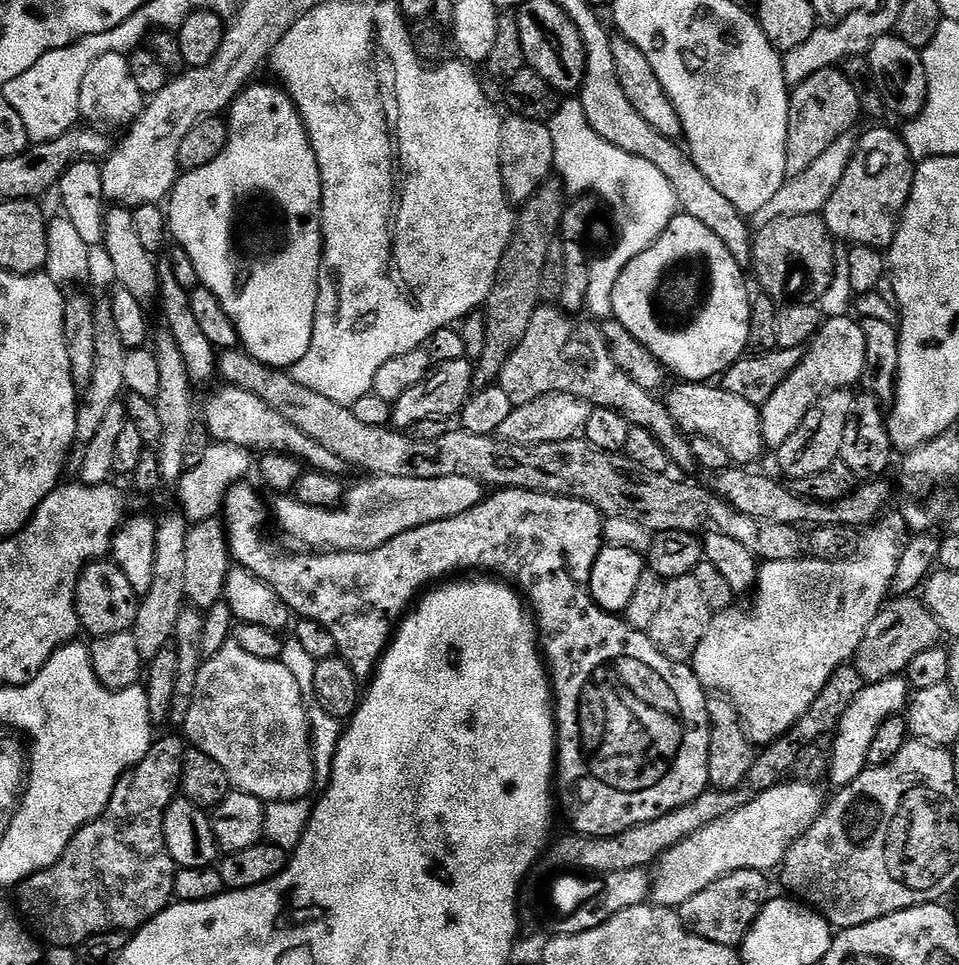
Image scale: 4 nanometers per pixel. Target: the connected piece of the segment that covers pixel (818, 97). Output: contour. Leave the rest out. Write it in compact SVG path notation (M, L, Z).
M839 67L818 70L810 74L801 84L795 85L791 93L792 125L788 127L788 171L792 176L802 174L839 136L853 131L856 119L862 116L862 96L856 93L847 71Z

